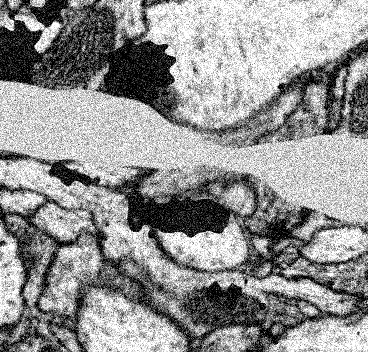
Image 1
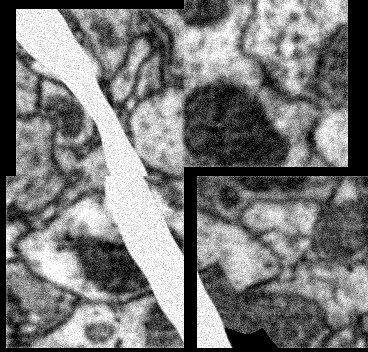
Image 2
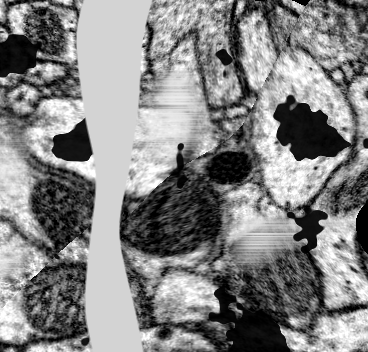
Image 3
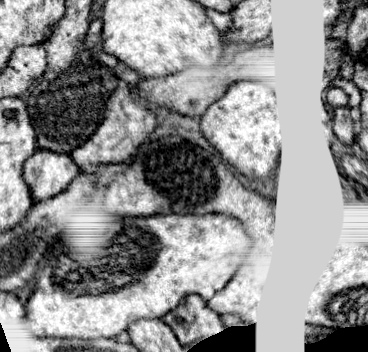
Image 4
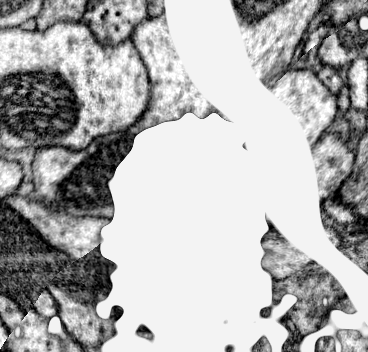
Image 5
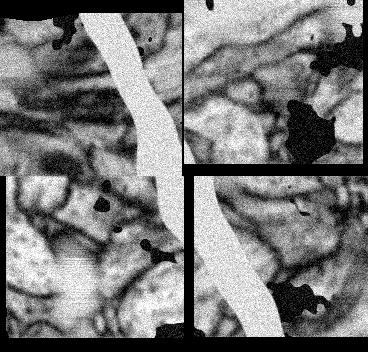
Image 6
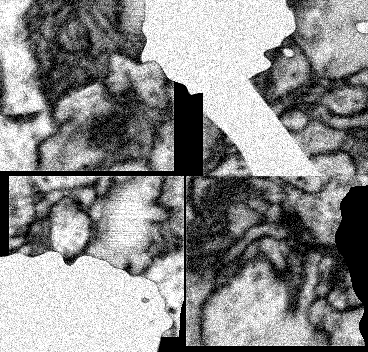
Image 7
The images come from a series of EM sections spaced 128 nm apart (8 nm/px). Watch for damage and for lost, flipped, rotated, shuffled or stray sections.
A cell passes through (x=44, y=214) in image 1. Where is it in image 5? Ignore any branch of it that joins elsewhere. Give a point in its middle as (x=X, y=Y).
(x=85, y=239)

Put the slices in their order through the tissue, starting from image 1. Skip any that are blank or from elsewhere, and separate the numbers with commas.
1, 6, 7, 4, 5, 3, 2

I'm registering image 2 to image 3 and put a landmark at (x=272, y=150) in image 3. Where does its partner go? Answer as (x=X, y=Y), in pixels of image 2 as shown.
(x=214, y=229)

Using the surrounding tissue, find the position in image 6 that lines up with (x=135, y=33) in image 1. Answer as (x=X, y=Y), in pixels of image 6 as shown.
(x=150, y=57)

